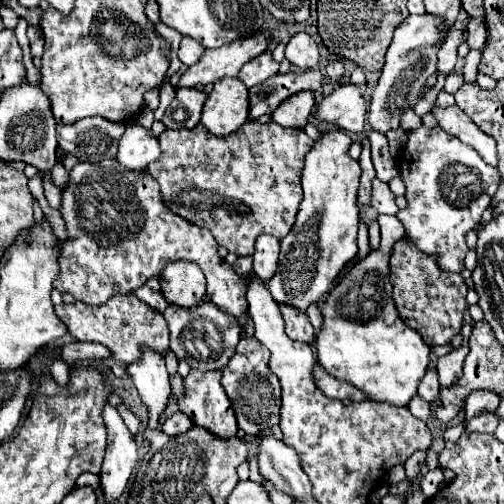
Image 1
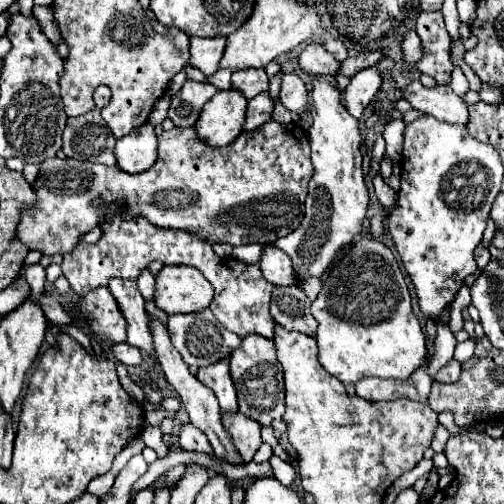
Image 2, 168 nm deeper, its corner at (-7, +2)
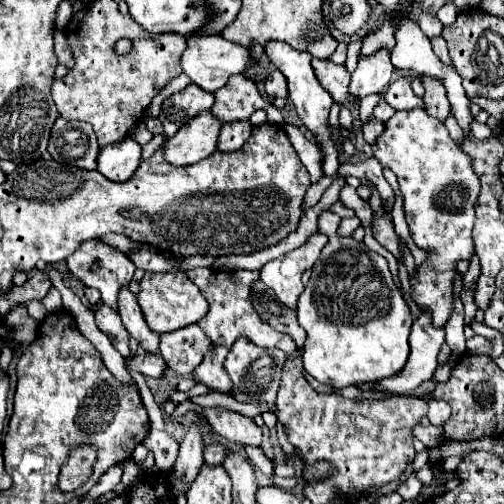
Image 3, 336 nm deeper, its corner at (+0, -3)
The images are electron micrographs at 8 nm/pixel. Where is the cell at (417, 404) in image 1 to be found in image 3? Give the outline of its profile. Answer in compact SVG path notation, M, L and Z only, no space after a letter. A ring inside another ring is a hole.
M421 311L421 317L413 323L409 345L411 355L399 375L373 383L373 393L387 395L409 395L423 381L431 379L437 369L437 353L445 341L445 333L429 327L429 315Z

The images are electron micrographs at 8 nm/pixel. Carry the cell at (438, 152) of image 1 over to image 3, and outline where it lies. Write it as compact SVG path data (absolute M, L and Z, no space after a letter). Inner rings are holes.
M425 109L397 111L385 123L383 135L377 137L373 155L383 167L389 167L397 175L411 239L419 249L429 251L427 259L409 275L411 297L419 309L431 315L431 325L441 329L453 313L457 263L475 255L471 231L481 181L473 169L473 159L449 137L447 127L427 115Z

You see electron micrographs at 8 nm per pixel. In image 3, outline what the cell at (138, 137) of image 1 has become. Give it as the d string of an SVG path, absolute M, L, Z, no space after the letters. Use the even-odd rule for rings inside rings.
M127 137L121 143L103 147L97 157L97 171L111 181L127 181L141 163L141 145Z

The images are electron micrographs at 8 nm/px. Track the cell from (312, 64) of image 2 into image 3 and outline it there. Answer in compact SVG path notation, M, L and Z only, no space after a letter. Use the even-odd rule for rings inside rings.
M313 59L313 69L315 75L319 79L319 83L323 85L325 91L331 93L333 101L337 103L347 103L347 101L355 101L353 97L349 97L349 73L343 65L337 65L333 61L321 61L321 59Z

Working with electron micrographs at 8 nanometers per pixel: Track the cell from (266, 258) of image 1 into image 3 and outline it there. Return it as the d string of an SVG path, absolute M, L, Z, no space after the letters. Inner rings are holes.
M317 233L303 247L269 261L261 269L261 281L267 287L271 287L287 307L295 307L297 299L303 291L301 275L303 275L303 271L313 267L313 263L321 255L321 249L325 247L325 243L327 243L327 237Z

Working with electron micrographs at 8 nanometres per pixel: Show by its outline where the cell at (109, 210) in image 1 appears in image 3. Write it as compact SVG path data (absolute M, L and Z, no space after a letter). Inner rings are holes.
M189 269L185 271L185 275L199 287L199 291L203 293L203 297L209 301L209 311L207 315L199 321L201 329L205 329L205 333L209 333L209 337L215 341L215 345L223 345L223 347L231 347L239 337L247 337L253 343L257 343L259 347L265 349L281 349L285 353L291 353L297 349L297 345L293 343L293 339L289 339L289 335L281 335L279 331L275 331L273 327L269 327L255 311L253 301L251 301L251 289L253 283L259 279L257 271L239 271L239 269Z

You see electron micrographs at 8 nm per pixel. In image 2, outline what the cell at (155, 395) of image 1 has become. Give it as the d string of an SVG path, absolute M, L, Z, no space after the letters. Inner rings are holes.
M112 278L112 282L108 282L108 290L116 298L116 304L120 306L120 312L128 322L126 342L154 356L152 334L148 330L148 312L144 308L144 298L138 292L136 282L128 282L124 278Z

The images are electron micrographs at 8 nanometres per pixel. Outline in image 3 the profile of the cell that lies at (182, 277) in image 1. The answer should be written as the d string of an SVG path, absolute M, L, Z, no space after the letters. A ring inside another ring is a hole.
M181 271L145 273L145 277L141 279L139 285L141 285L141 291L139 291L137 301L141 305L145 321L157 333L169 333L179 327L197 323L207 311L205 297L201 295L201 291L197 291L197 287L193 283L189 283L189 279L185 279L185 275L181 275Z

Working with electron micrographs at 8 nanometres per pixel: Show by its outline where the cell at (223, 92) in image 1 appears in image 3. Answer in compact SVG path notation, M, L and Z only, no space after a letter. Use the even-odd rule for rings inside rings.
M205 111L193 117L177 135L169 137L165 143L165 155L173 165L193 165L209 157L217 149L217 137L223 123Z

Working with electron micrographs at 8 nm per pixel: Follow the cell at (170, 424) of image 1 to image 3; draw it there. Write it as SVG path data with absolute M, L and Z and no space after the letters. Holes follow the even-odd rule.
M215 443L215 445L207 445L205 451L203 451L203 457L205 457L205 463L207 465L221 465L223 463L223 457L225 457L225 445L221 443Z

